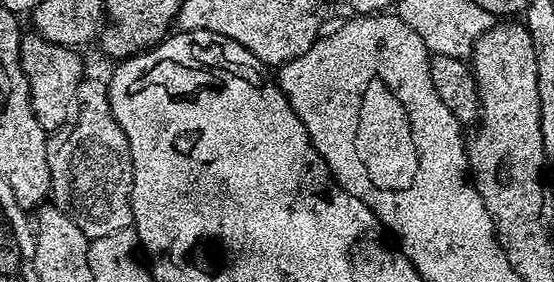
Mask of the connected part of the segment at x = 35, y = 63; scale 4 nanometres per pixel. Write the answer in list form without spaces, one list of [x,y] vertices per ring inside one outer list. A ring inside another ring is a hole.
[[[35,34],[20,37],[20,69],[26,74],[30,90],[30,102],[38,126],[49,134],[56,134],[69,123],[74,112],[76,95],[81,80],[85,79],[84,64],[75,47],[55,44]]]

